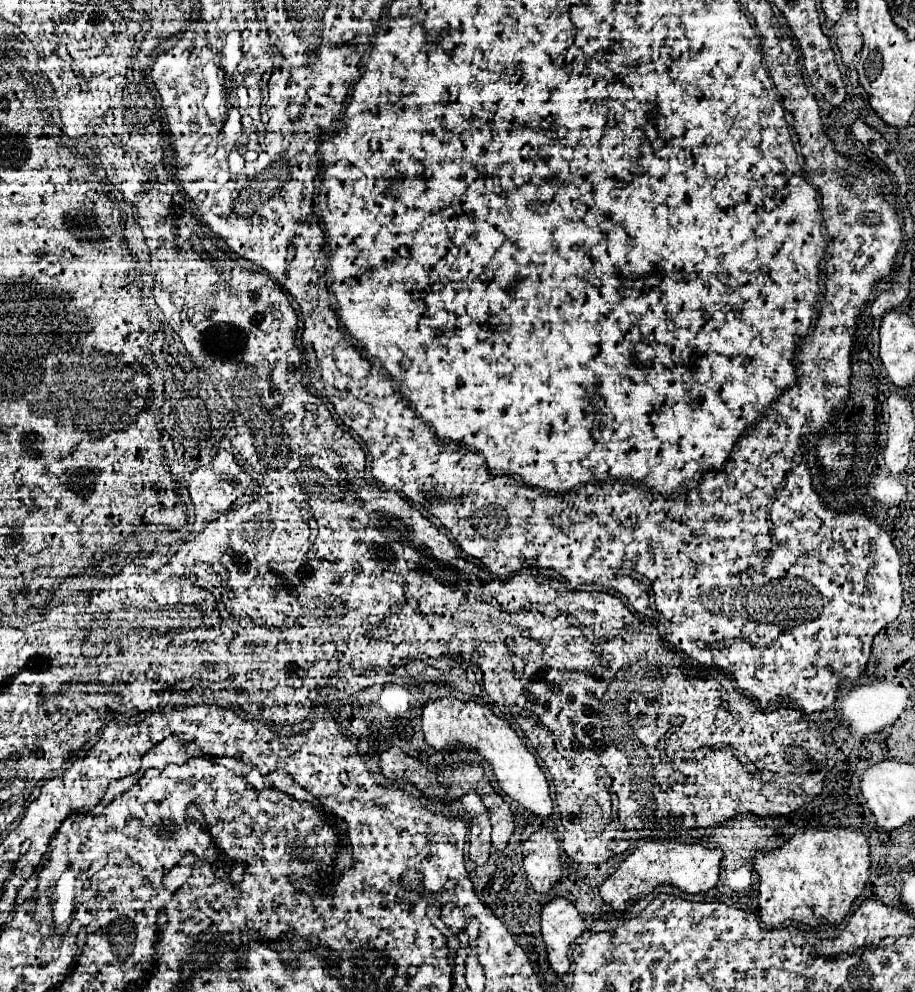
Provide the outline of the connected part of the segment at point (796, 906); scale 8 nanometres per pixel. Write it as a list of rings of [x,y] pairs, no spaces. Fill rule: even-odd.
[[[807,828],[803,834],[793,836],[783,848],[755,856],[755,870],[761,876],[759,886],[759,918],[767,928],[777,928],[785,920],[795,920],[807,924],[811,928],[817,926],[839,926],[841,920],[849,914],[851,904],[863,894],[867,878],[869,878],[869,844],[867,836],[861,830],[851,828],[831,828],[817,830]]]

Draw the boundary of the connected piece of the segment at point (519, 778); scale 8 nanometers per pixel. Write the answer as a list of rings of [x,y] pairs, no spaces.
[[[455,698],[429,700],[423,706],[423,736],[429,748],[437,752],[459,748],[481,754],[481,758],[491,764],[491,770],[503,794],[513,798],[517,804],[521,804],[535,816],[551,816],[553,802],[549,796],[549,784],[535,756],[525,748],[523,740],[515,734],[511,724],[507,720],[497,718],[487,706],[479,706],[475,702],[461,702]]]

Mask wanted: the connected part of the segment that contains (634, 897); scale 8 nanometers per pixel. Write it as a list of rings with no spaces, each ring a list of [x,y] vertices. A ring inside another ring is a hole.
[[[645,840],[641,848],[631,852],[621,866],[615,870],[611,878],[607,878],[601,886],[601,898],[613,906],[617,912],[625,912],[629,904],[645,898],[657,886],[669,884],[681,892],[699,894],[717,886],[723,852],[721,849],[701,848],[701,846],[685,846],[675,840]]]

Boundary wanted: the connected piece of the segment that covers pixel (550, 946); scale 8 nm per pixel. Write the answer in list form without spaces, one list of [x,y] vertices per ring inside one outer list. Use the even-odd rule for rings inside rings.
[[[555,898],[541,910],[541,932],[551,968],[557,976],[565,976],[571,944],[585,932],[585,920],[569,900]]]

